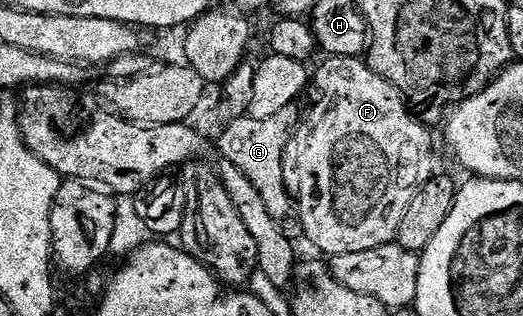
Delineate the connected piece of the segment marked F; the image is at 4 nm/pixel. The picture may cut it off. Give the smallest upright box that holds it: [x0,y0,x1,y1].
[284,56,434,258]

